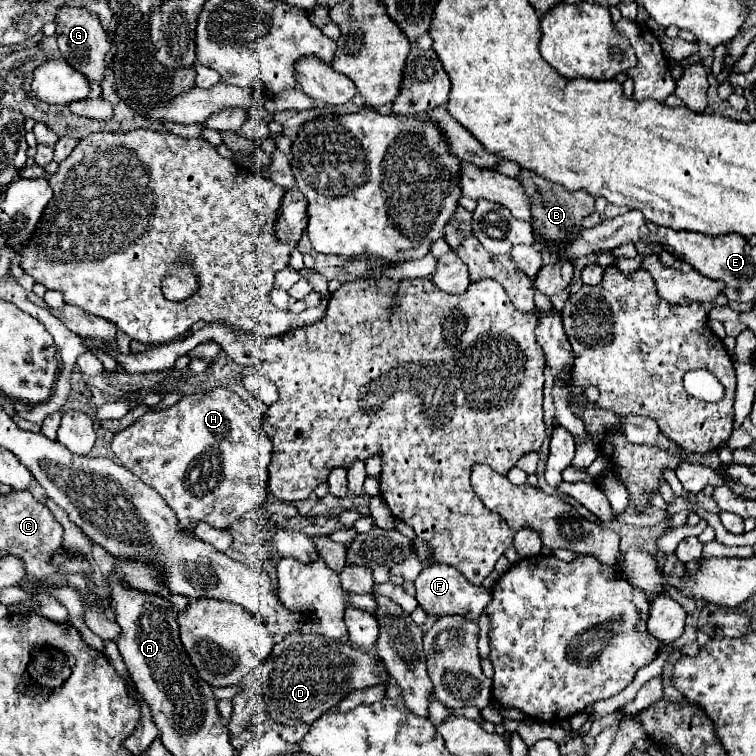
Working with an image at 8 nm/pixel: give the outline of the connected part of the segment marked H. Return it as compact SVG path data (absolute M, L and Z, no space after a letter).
M228 388L190 394L166 410L144 414L134 424L114 434L112 450L122 466L136 474L144 484L152 486L168 502L186 530L192 530L198 520L224 530L236 518L258 508L260 502L266 500L272 442L264 434L262 418L254 410L248 410L240 396Z

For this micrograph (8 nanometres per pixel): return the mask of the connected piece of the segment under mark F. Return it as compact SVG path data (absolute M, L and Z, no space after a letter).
M426 564L418 578L414 580L416 586L416 600L418 604L430 614L430 616L444 616L444 614L472 614L468 618L478 620L480 612L488 606L488 600L492 600L492 592L484 586L468 584L456 568L448 564Z

